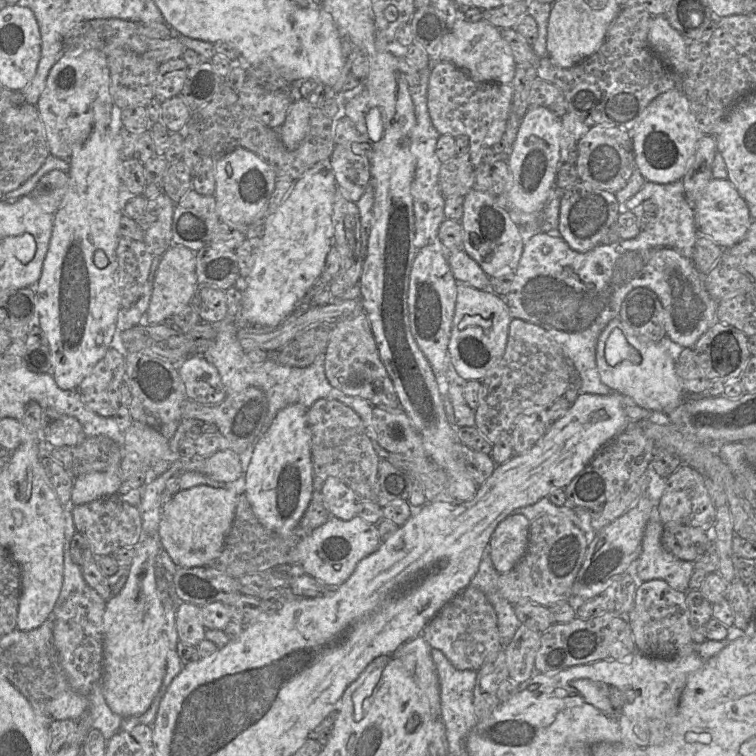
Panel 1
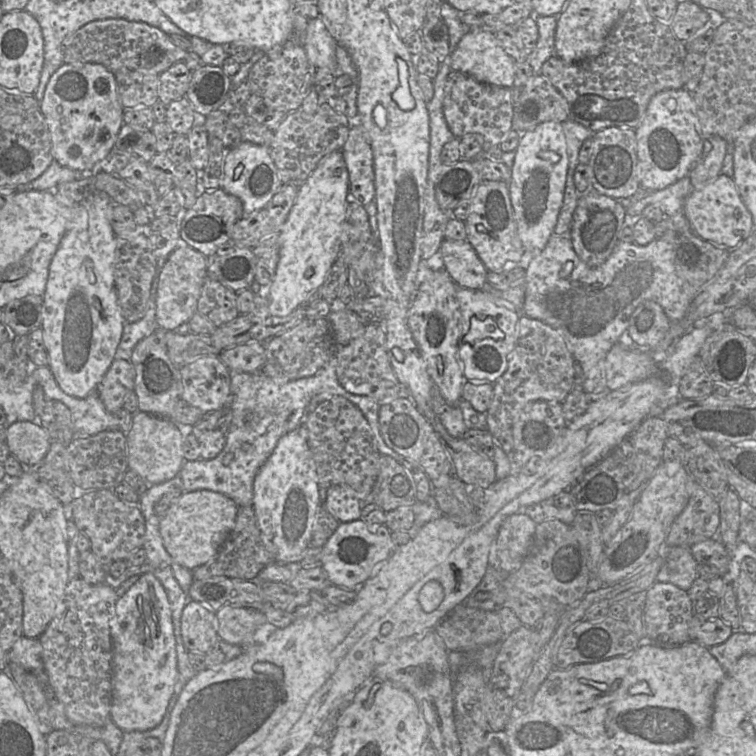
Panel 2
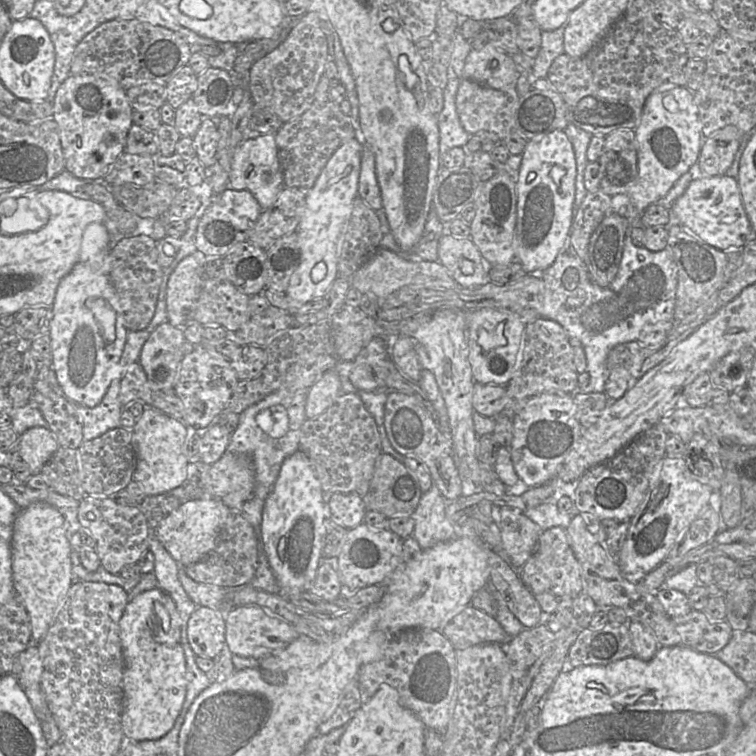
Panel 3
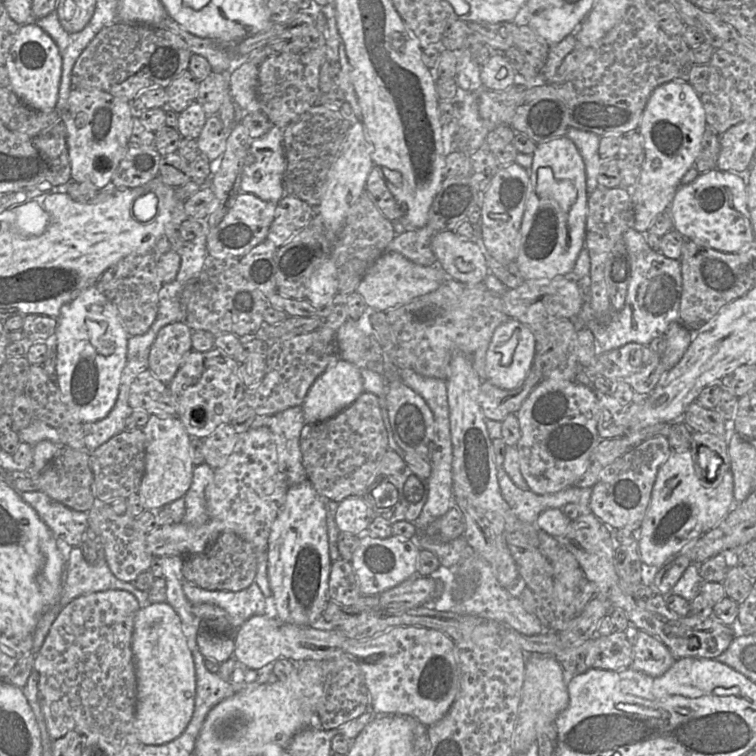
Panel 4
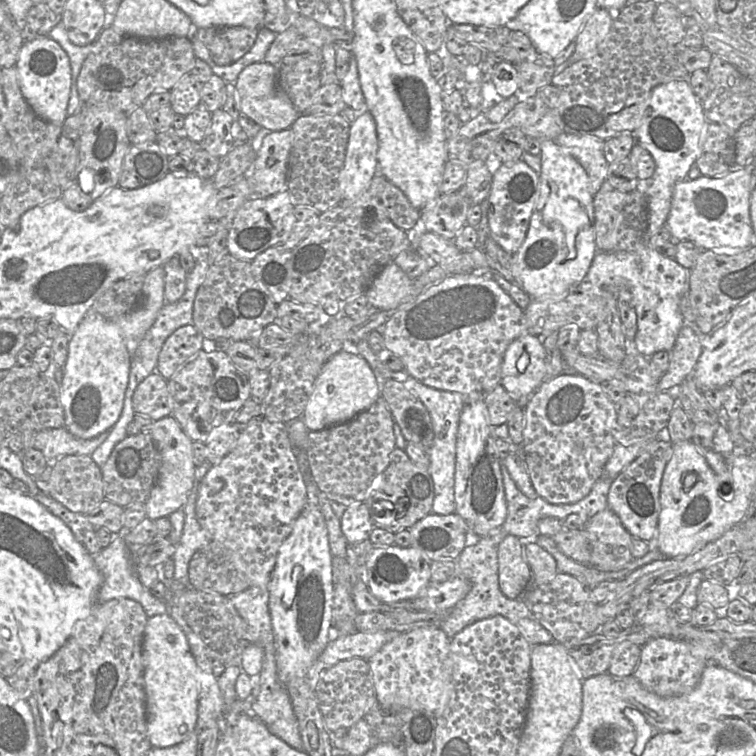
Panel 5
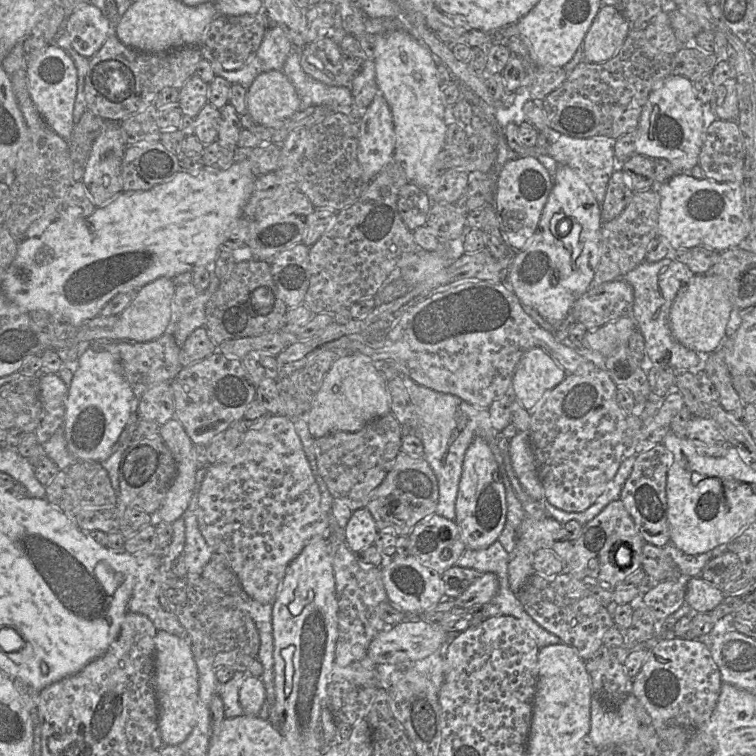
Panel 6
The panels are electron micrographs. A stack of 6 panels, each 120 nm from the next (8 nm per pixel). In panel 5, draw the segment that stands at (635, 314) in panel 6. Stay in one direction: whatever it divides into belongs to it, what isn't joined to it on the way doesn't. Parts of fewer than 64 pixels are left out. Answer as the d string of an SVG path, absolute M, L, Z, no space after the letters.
M647 244L629 252L597 252L586 280L598 287L626 287L630 290L637 315L637 332L628 353L650 358L654 353L670 351L684 325L681 301L688 293L689 270Z

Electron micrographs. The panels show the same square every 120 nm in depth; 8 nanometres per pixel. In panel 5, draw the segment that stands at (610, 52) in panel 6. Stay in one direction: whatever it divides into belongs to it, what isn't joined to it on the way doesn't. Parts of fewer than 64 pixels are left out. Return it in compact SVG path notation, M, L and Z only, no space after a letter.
M597 8L585 21L575 39L576 48L572 56L565 63L566 67L582 59L589 59L596 55L598 46L607 37L613 24L609 10Z

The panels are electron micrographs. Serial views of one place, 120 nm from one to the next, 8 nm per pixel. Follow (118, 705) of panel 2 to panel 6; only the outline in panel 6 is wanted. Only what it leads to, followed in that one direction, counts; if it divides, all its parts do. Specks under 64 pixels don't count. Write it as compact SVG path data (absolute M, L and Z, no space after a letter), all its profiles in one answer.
M158 630L155 635L154 685L161 739L165 745L179 745L188 738L196 724L199 673L190 645L184 639L163 630Z

